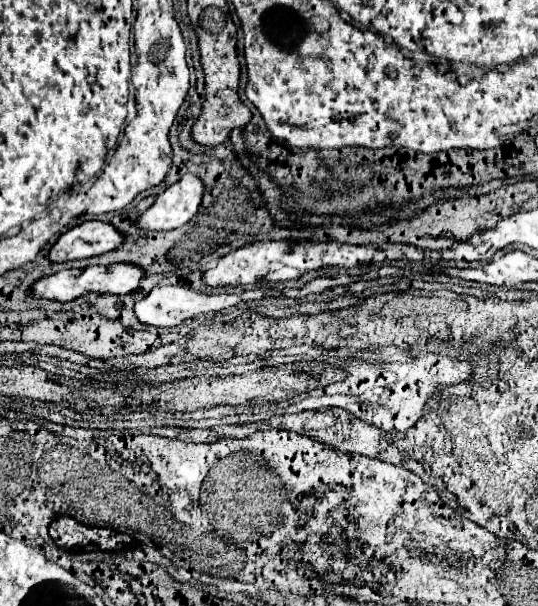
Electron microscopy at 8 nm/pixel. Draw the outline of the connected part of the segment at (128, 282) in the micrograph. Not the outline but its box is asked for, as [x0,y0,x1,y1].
[32,264,146,302]

